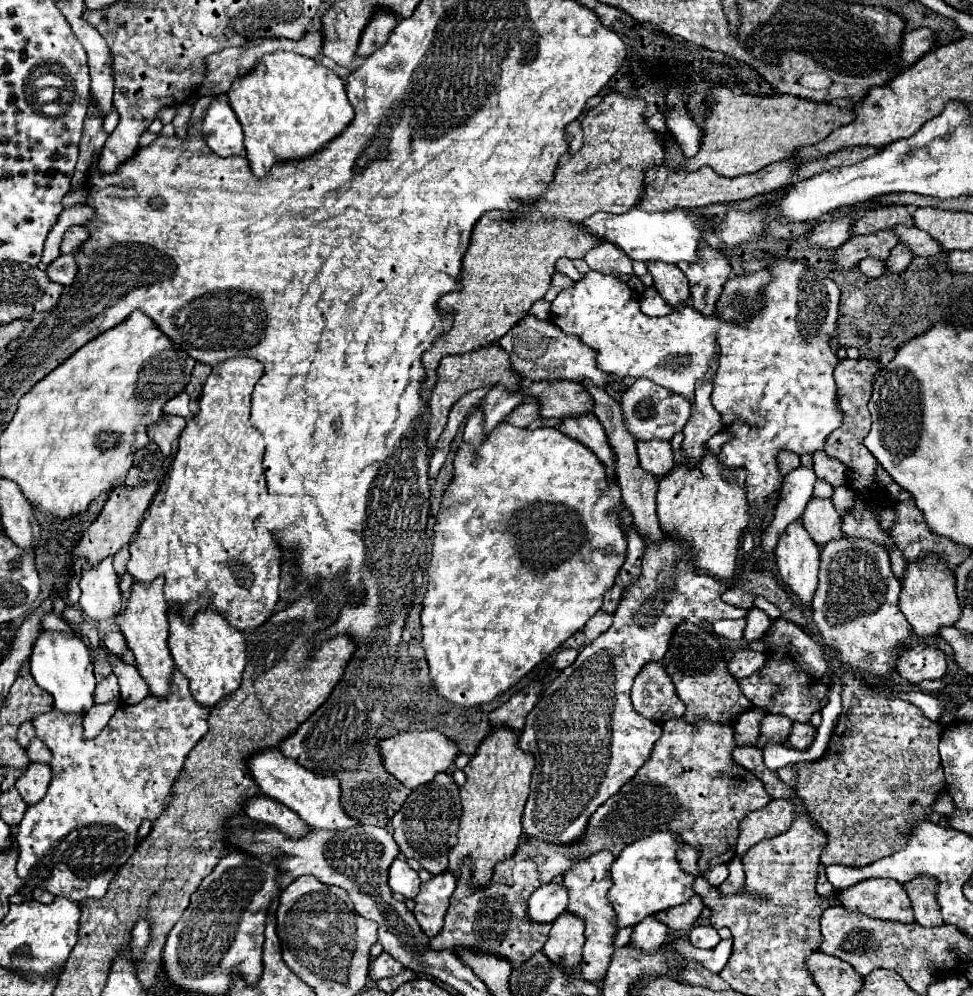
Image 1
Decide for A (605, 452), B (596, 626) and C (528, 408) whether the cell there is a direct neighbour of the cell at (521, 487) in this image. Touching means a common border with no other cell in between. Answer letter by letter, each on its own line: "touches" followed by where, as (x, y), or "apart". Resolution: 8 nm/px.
A: touches (590, 450)
B: touches (590, 618)
C: touches (514, 425)

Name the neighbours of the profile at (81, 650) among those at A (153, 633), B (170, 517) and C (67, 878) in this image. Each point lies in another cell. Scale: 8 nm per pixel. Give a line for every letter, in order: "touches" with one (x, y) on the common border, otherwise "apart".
A: apart
B: apart
C: touches (67, 713)

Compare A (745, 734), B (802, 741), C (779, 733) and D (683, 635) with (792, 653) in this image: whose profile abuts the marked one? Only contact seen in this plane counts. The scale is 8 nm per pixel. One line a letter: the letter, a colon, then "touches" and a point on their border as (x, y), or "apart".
A: touches (761, 707)
B: touches (801, 722)
C: touches (782, 714)
D: touches (744, 694)

